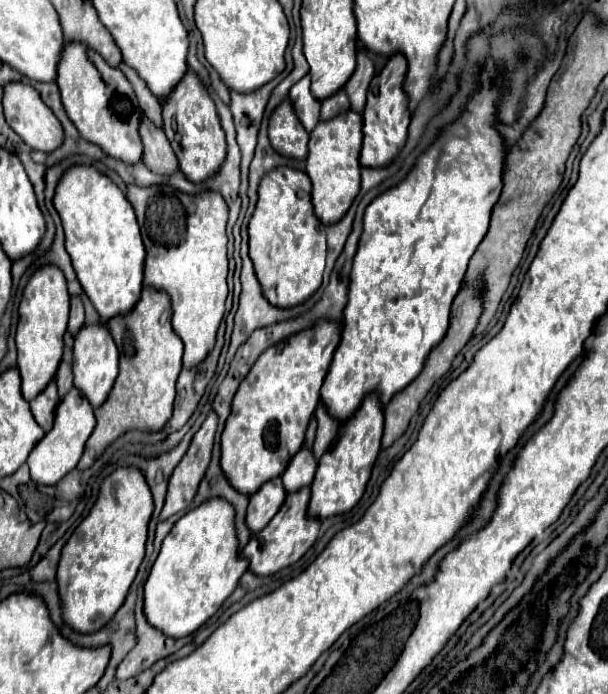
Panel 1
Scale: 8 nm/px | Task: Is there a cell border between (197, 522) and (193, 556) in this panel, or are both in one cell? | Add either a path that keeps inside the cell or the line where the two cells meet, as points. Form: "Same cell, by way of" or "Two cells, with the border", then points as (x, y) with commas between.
Same cell, by way of (196, 549), (192, 553)

